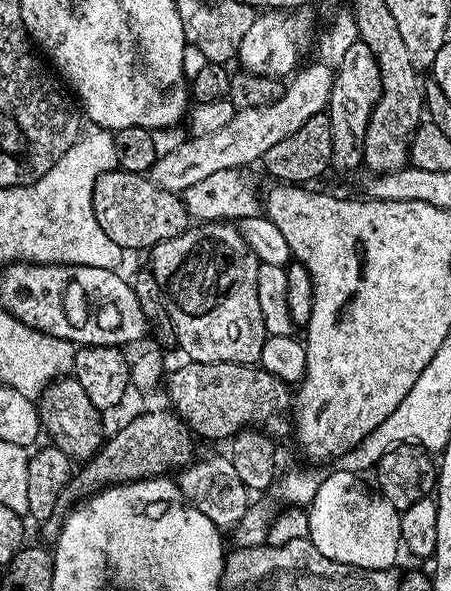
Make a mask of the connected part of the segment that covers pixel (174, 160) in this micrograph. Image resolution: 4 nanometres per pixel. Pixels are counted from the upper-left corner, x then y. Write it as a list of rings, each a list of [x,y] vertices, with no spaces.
[[[316,61],[313,67],[305,71],[295,72],[292,84],[283,88],[282,94],[265,105],[265,107],[245,107],[237,110],[228,125],[209,136],[197,135],[189,137],[185,143],[177,145],[157,158],[152,166],[150,178],[154,185],[167,191],[182,193],[190,185],[198,185],[198,181],[211,177],[222,169],[244,169],[247,163],[263,160],[270,145],[278,145],[282,137],[290,137],[294,129],[302,129],[310,117],[321,114],[328,106],[328,95],[332,92],[334,78],[333,68]]]

